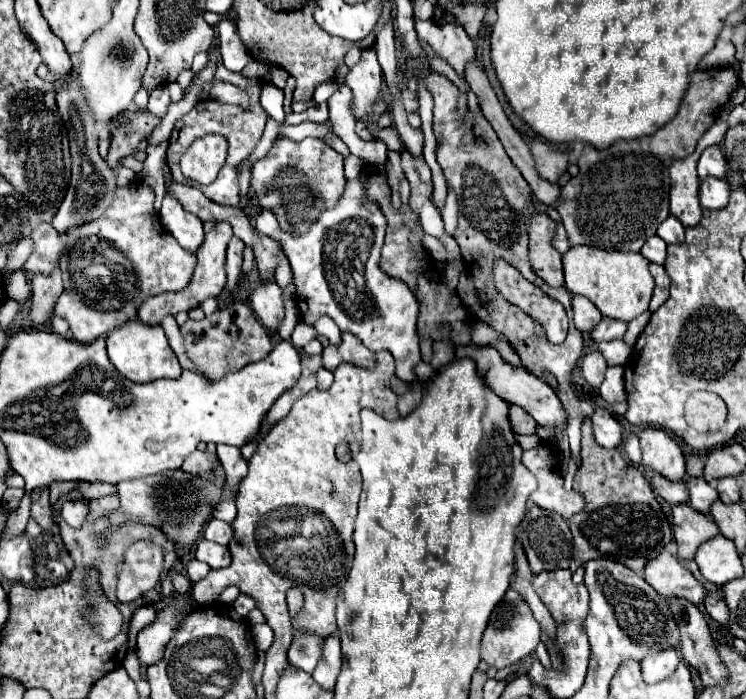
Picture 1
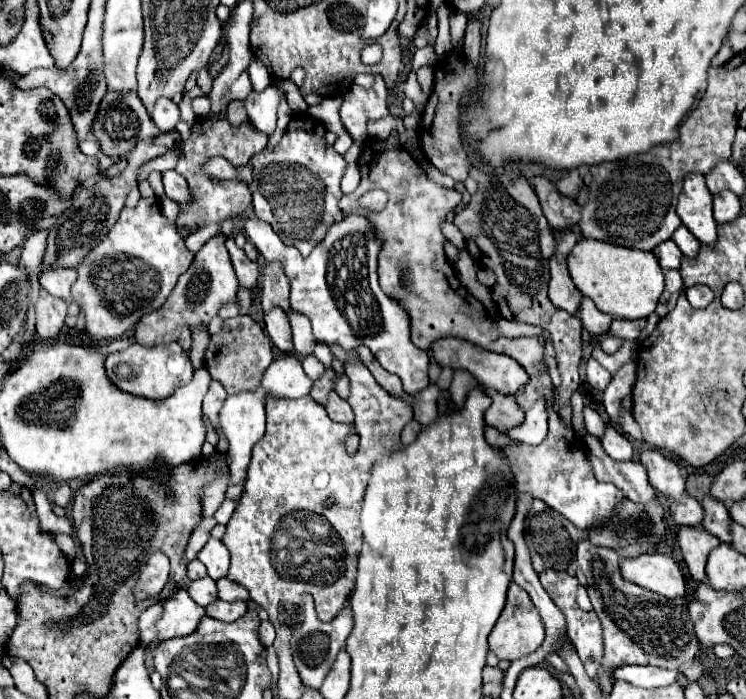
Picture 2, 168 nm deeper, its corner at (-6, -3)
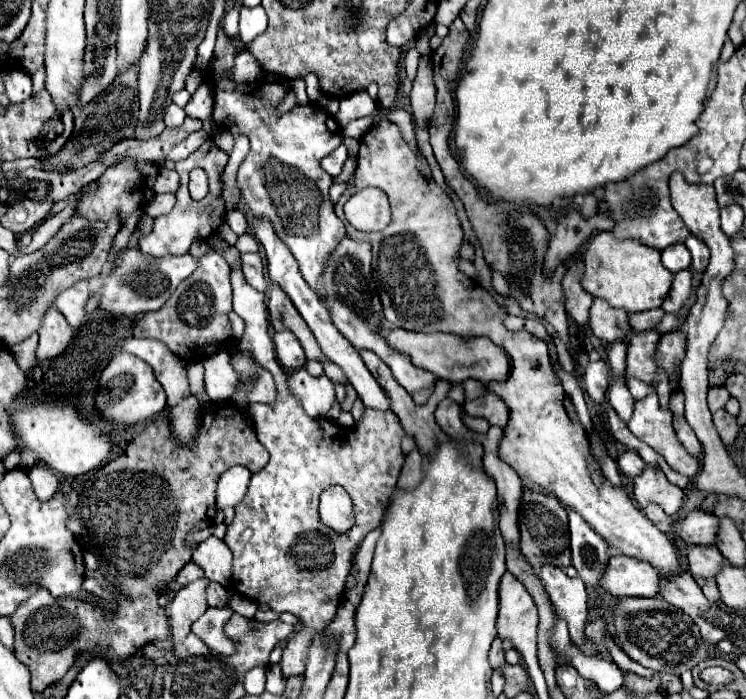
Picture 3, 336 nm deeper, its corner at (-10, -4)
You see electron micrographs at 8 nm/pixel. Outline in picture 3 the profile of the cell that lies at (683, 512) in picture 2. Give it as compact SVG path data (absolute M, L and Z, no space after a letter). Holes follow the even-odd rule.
M693 510L679 524L679 534L687 544L713 544L719 528L719 518L703 510Z

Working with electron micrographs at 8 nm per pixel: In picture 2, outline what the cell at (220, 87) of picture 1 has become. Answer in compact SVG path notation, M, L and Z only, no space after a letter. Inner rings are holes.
M267 87L265 91L257 93L251 91L249 97L243 101L245 109L249 113L249 119L253 125L263 131L263 133L273 133L275 131L275 121L277 121L277 107L283 97L283 91L279 87Z

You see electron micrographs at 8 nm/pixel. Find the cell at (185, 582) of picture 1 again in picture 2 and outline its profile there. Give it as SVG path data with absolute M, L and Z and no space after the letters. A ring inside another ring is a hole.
M203 577L197 581L191 581L189 585L189 595L195 603L199 603L201 607L207 607L209 603L213 603L217 599L217 585L211 577Z

